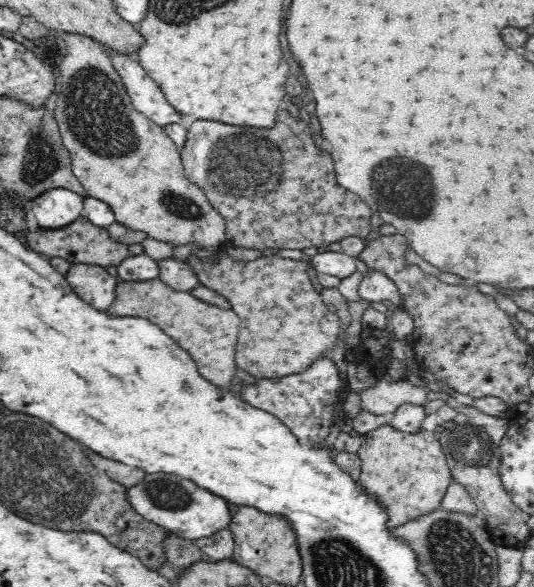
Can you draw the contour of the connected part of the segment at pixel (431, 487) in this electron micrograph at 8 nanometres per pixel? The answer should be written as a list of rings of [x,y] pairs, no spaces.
[[[386,423],[365,433],[358,456],[361,471],[357,482],[385,506],[389,527],[399,527],[439,508],[452,481],[440,437],[434,431],[421,429],[419,433],[405,433]]]

